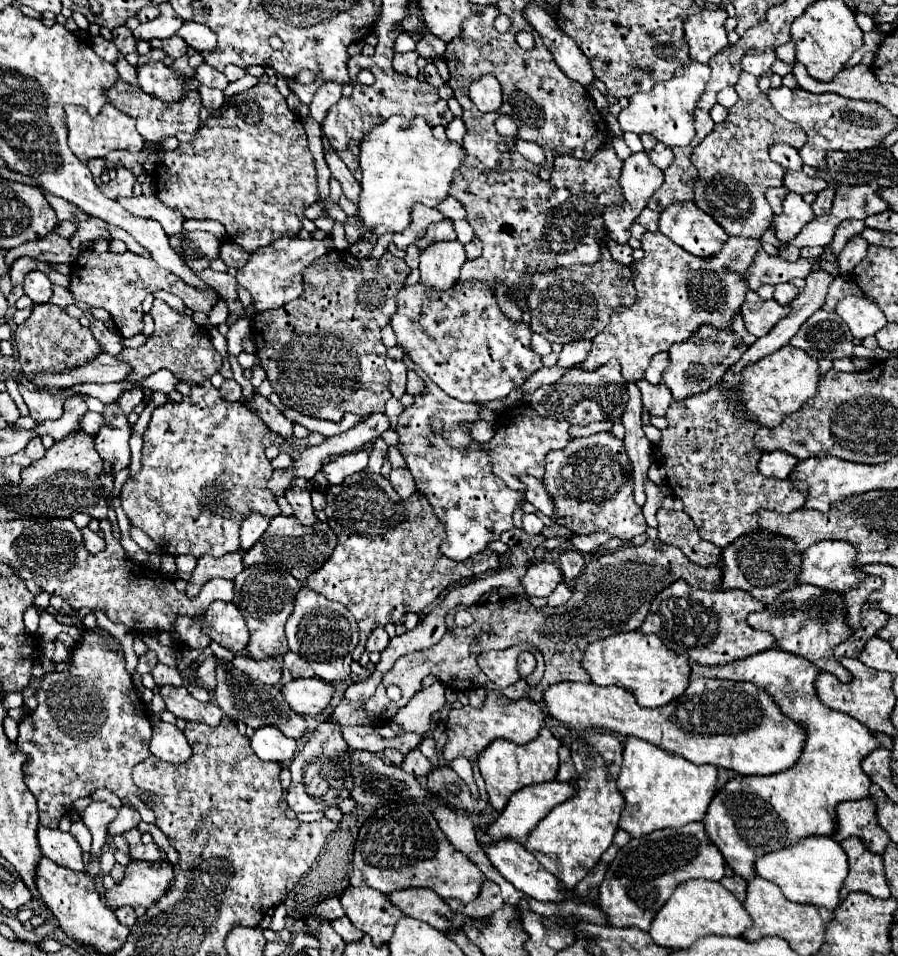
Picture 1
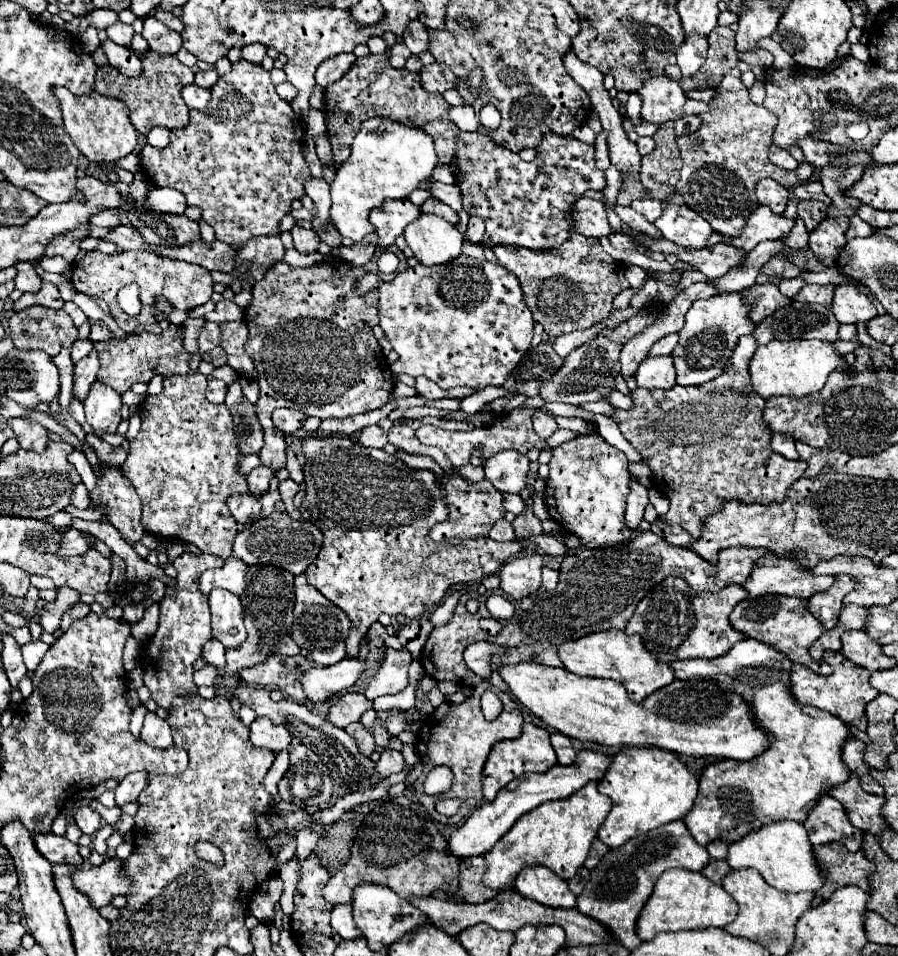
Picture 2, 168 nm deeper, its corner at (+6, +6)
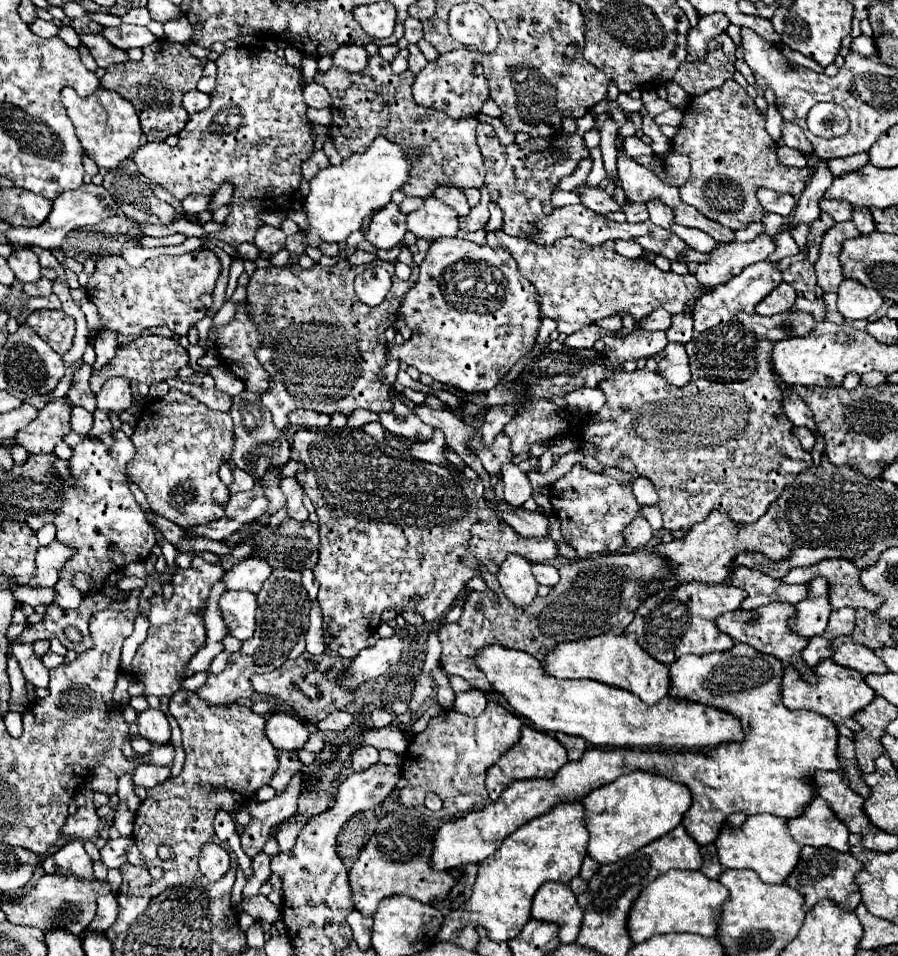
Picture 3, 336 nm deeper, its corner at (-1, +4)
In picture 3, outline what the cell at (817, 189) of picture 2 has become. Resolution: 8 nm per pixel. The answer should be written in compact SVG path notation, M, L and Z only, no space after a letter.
M822 199L820 201L820 209L828 211L834 221L850 221L852 219L852 205L848 201L834 201L834 199Z

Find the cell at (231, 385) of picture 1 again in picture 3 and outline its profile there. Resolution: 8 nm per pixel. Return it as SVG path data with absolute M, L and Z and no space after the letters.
M178 377L168 379L166 383L168 383L170 387L180 389L182 393L192 395L194 399L198 399L200 403L208 405L208 407L210 407L210 409L214 409L214 411L224 411L224 413L228 413L228 411L230 411L230 407L232 407L232 397L230 397L228 393L218 391L218 389L210 389L210 391L206 391L206 389L202 389L200 385L194 385L194 383L184 383L184 381L180 381Z

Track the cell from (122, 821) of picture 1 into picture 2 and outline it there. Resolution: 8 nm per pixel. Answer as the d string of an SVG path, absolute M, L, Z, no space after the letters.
M139 771L139 773L129 773L121 783L119 787L115 789L115 801L117 801L117 807L123 807L125 803L131 803L131 801L137 801L139 793L145 789L145 771Z

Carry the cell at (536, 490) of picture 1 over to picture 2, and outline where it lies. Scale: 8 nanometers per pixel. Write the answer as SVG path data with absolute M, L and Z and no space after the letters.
M501 451L485 463L485 479L489 479L499 491L519 493L527 487L529 459L517 455L517 451Z

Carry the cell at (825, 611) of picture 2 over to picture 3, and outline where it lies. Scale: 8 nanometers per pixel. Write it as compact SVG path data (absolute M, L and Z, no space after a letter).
M812 579L806 583L808 595L796 605L796 613L788 619L788 627L800 637L820 635L828 625L830 605L828 605L828 583L824 579Z

